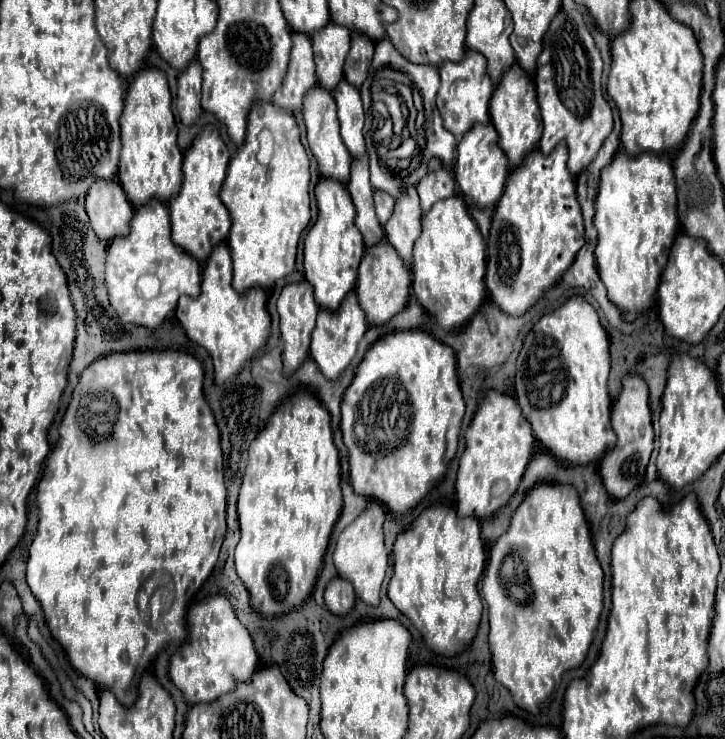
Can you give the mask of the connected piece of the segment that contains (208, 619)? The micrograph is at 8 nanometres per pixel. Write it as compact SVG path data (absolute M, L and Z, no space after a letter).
M215 595L192 603L187 621L189 639L179 655L171 657L169 675L189 705L211 703L219 695L233 691L237 683L249 683L249 679L253 679L253 673L257 671L257 653L253 647L253 639L245 625L233 613L227 597Z

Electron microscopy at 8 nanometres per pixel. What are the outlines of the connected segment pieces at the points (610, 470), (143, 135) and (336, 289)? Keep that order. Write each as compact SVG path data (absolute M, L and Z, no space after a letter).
M629 375L623 381L623 391L619 399L613 403L611 425L617 433L617 445L605 453L605 457L599 463L599 471L601 471L601 479L603 479L607 493L613 499L625 499L645 479L645 467L649 463L651 449L653 449L653 437L655 437L653 425L651 425L647 383L639 375Z
M143 69L129 83L125 109L121 113L121 161L119 183L133 205L161 199L169 203L182 185L183 153L177 147L175 117L171 113L171 93L165 73L159 69Z
M321 179L315 187L319 217L305 237L305 279L315 291L317 305L327 311L337 311L357 281L357 267L365 253L365 243L355 227L355 207L345 187L333 179Z

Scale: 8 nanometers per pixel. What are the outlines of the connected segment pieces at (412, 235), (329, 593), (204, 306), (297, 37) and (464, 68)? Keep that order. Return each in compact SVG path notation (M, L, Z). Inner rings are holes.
M409 187L401 199L397 199L393 217L385 223L387 241L401 255L407 267L413 261L413 243L421 235L421 205L415 187Z
M343 577L333 579L325 589L325 603L335 615L347 615L355 605L353 585Z
M227 243L213 249L203 267L201 295L197 299L181 297L177 305L177 319L183 325L187 337L205 347L213 359L215 385L221 385L229 377L237 375L241 367L267 343L271 333L271 317L267 313L267 295L263 289L251 289L245 295L231 287L231 253Z
M293 33L291 39L293 39L293 49L291 49L289 69L281 89L273 95L273 103L287 111L301 111L303 97L307 95L309 89L317 85L317 77L315 77L315 63L309 37L303 33Z
M467 51L465 59L457 63L443 63L439 67L441 87L437 95L437 107L441 111L445 127L455 135L461 137L469 127L475 123L489 123L489 99L493 95L493 83L485 69L485 57L477 51Z

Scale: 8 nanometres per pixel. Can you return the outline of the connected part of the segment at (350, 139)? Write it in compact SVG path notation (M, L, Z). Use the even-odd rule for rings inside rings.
M345 79L337 85L333 91L333 97L337 101L337 115L341 123L341 137L351 151L351 155L357 159L367 153L365 149L365 137L363 137L363 125L365 125L365 111L361 103L359 91L349 85Z

